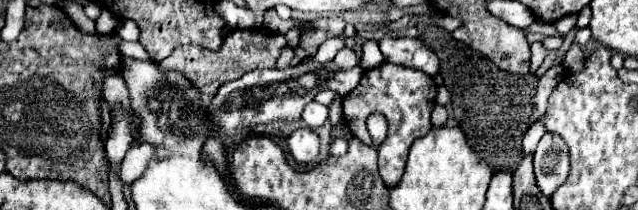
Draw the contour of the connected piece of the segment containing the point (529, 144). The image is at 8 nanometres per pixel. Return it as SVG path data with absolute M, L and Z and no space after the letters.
M547 114L541 116L541 120L535 122L535 124L527 130L527 134L525 134L525 138L523 138L523 154L533 154L533 152L535 152L535 146L537 146L537 142L539 142L539 138L545 134L545 120L547 120Z

